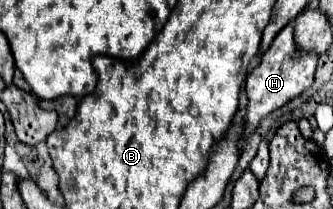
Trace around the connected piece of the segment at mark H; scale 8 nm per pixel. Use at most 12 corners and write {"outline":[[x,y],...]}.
{"outline":[[287,24],[245,80],[245,140],[313,84]]}

